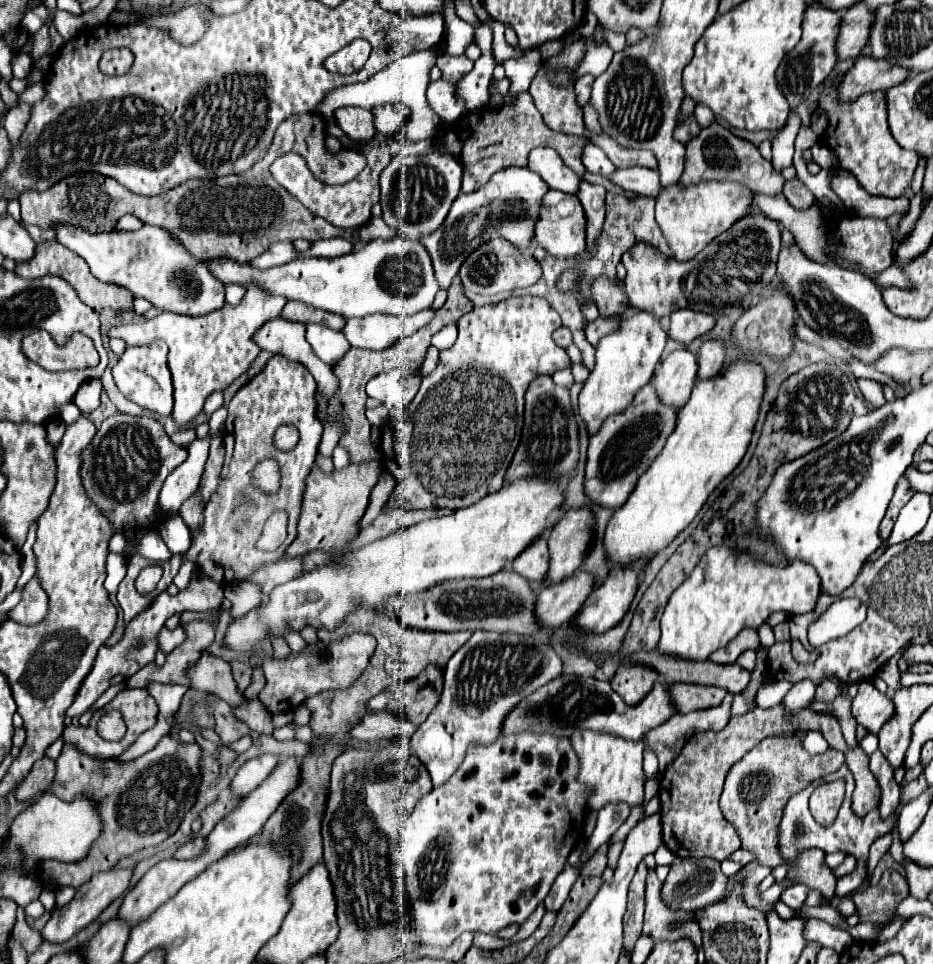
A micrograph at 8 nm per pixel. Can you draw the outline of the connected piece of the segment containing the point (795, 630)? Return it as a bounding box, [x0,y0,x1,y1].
[790,611,818,645]

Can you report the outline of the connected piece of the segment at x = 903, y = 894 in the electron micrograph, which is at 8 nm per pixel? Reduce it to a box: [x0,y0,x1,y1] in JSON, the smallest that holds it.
[852,869,908,921]

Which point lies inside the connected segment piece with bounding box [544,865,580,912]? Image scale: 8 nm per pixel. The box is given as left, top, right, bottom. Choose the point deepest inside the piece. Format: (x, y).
(560, 889)

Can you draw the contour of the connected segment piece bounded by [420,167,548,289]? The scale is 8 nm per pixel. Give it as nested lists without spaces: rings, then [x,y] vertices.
[[[506,167],[496,171],[496,175],[492,175],[492,179],[474,193],[460,193],[460,199],[452,203],[452,211],[448,213],[444,227],[440,227],[436,235],[420,239],[420,243],[432,257],[440,287],[448,289],[452,279],[458,275],[464,259],[476,247],[480,247],[480,243],[486,243],[494,237],[504,237],[520,251],[530,251],[530,247],[534,245],[534,227],[540,215],[542,197],[546,195],[546,191],[548,185],[528,167]]]

